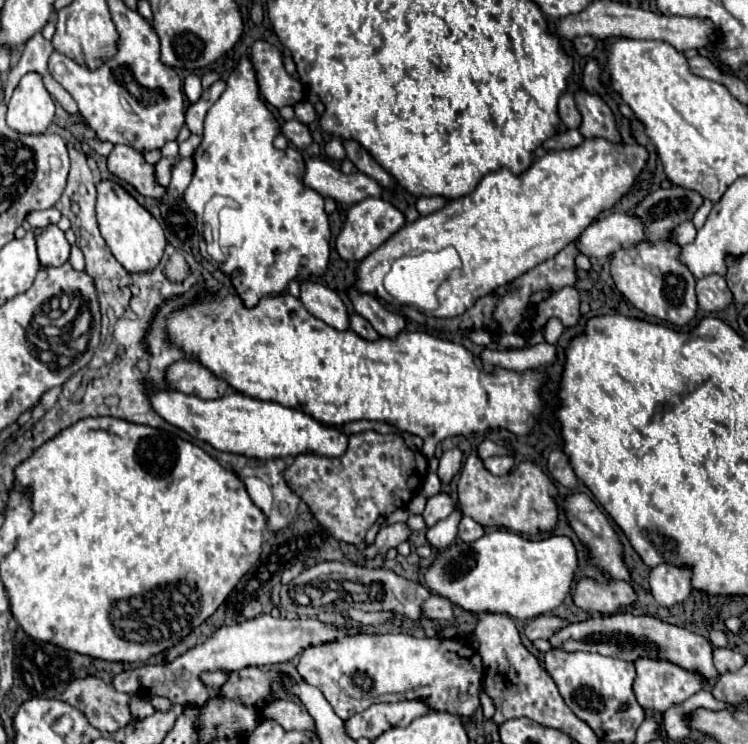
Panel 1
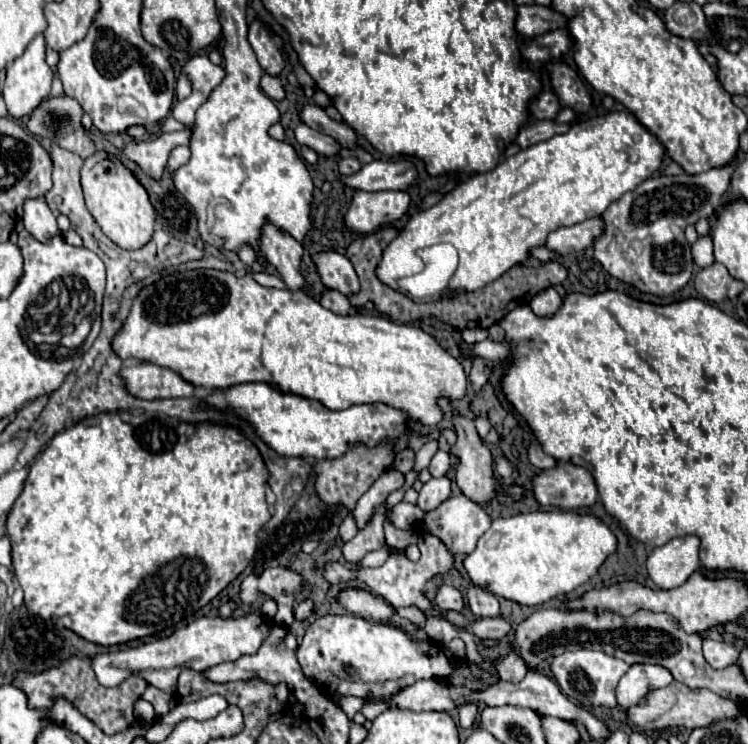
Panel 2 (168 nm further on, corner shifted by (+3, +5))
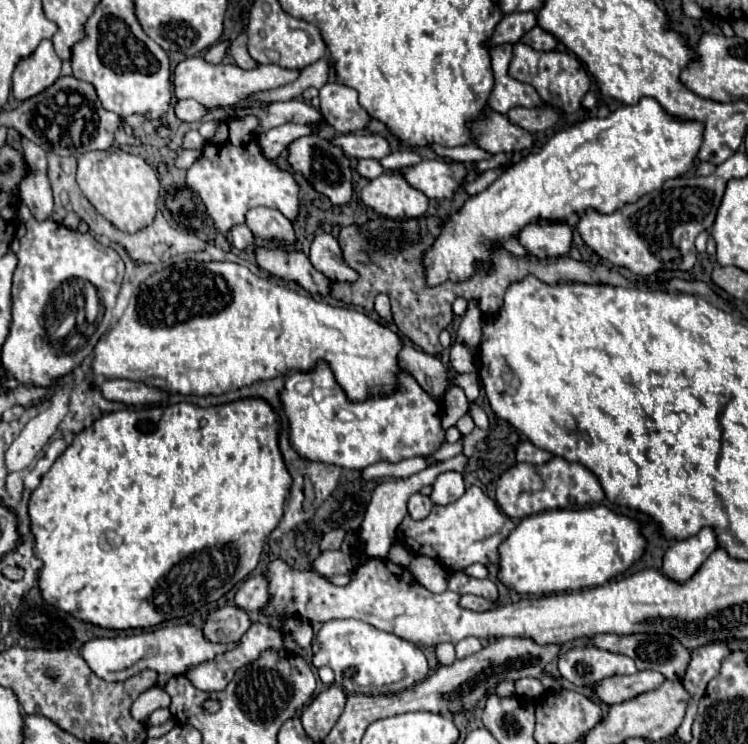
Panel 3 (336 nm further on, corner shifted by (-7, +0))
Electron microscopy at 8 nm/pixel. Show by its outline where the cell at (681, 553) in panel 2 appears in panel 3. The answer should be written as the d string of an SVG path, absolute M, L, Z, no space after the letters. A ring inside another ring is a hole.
M703 527L697 535L675 541L663 557L663 573L673 581L687 581L703 565L703 561L717 549L717 535L713 527Z

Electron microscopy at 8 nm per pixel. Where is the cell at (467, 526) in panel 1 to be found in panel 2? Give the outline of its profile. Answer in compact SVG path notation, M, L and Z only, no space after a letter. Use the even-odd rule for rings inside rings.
M451 496L439 508L425 514L421 530L441 538L447 550L469 554L489 526L491 520L479 504L465 496Z

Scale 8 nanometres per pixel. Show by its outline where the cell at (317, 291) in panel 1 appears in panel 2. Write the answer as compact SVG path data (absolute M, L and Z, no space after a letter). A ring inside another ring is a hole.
M275 226L263 228L263 240L261 248L269 260L269 264L275 266L279 276L283 278L285 286L293 292L305 290L307 280L301 274L301 258L303 258L303 246L291 238L289 234L279 232Z

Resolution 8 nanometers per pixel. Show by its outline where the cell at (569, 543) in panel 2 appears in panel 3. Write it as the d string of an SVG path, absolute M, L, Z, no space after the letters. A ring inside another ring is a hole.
M595 505L587 509L551 509L517 523L517 529L501 543L499 553L499 579L505 587L527 593L527 595L549 595L577 591L585 587L597 587L609 579L625 573L647 549L647 539L643 535L643 525L629 515L617 513L605 505Z

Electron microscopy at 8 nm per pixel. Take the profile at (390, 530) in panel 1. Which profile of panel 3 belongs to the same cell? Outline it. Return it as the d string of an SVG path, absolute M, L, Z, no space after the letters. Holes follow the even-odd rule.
M415 493L415 495L411 495L411 499L409 499L409 515L411 515L413 519L425 519L425 517L429 515L431 507L433 507L433 503L431 503L431 499L429 499L427 495Z

